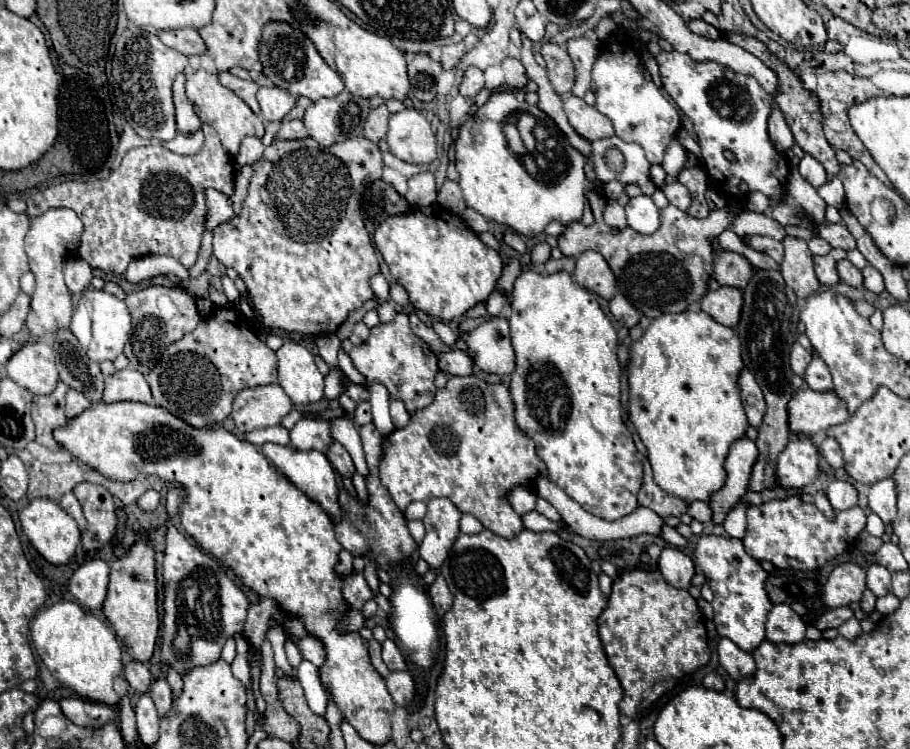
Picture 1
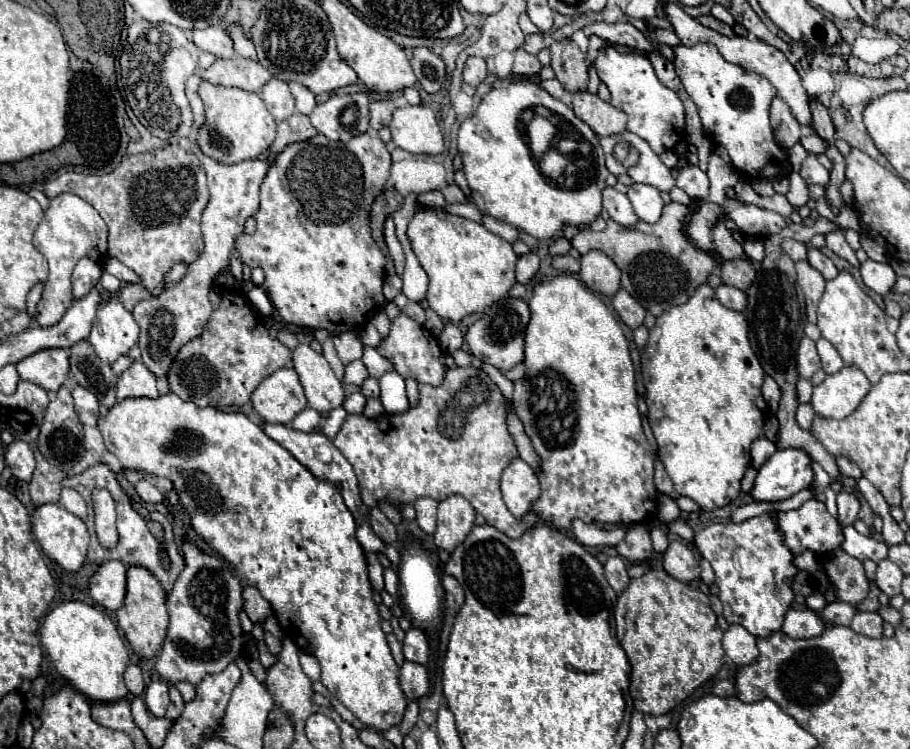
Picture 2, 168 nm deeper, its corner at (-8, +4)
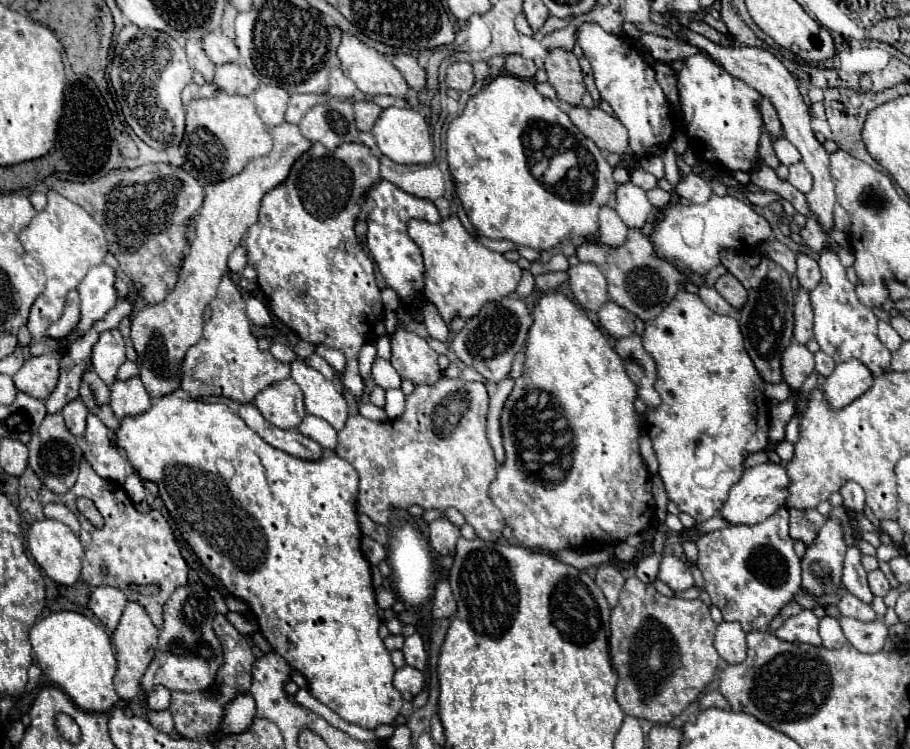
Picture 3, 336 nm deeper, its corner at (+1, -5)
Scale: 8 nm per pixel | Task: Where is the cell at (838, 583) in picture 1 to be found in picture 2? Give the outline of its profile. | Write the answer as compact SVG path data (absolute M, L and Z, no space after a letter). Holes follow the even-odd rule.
M838 549L834 557L826 561L824 567L830 581L836 585L836 595L840 601L856 605L862 599L866 599L870 583L864 575L862 563L856 557L850 557L842 549Z

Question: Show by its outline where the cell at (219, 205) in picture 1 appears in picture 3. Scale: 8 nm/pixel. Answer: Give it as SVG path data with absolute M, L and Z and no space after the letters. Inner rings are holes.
M283 122L271 128L273 150L257 160L251 160L241 174L217 184L205 184L205 202L197 214L197 232L185 250L179 268L179 280L169 296L153 306L143 306L131 320L131 342L137 350L139 378L151 398L161 398L175 392L181 384L181 364L185 352L203 336L203 310L213 300L221 276L227 272L229 254L241 244L249 226L257 222L261 198L283 184L295 160L311 148L311 142L301 136L295 124Z

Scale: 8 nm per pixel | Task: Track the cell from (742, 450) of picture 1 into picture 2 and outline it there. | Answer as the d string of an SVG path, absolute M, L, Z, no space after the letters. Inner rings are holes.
M760 437L752 443L750 447L750 463L754 469L760 469L764 465L764 461L776 453L776 445L772 441L768 441L766 437Z

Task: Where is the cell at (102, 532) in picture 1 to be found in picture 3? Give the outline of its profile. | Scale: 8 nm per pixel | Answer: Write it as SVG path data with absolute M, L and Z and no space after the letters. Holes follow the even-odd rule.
M87 460L81 462L79 468L79 478L75 486L67 494L53 494L45 486L39 492L39 502L49 504L49 502L61 502L67 508L73 510L73 514L81 522L81 532L79 540L85 548L85 558L83 558L83 572L81 580L87 582L89 586L113 586L125 592L127 600L141 604L151 622L161 628L163 624L163 604L167 598L173 594L175 588L187 584L187 574L189 566L181 554L181 548L177 546L177 536L165 516L159 510L151 510L147 514L139 512L131 498L127 496L125 488L113 480L105 480L95 474L91 464ZM85 496L95 502L95 506L101 510L105 518L103 528L91 526L87 518L83 518L75 506L75 498ZM103 568L107 568L107 574L103 574ZM143 588L143 590L139 590Z

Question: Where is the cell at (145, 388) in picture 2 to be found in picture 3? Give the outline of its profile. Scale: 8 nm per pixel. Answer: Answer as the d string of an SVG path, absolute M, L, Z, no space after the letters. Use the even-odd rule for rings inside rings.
M137 376L125 382L117 380L111 386L111 408L119 420L147 412L151 408L151 400L143 382Z

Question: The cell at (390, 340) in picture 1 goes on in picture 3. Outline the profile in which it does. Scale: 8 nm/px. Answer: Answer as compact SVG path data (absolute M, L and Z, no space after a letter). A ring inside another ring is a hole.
M397 326L397 332L391 338L391 350L393 350L391 364L401 374L403 380L407 378L407 380L413 380L415 384L435 384L441 378L443 372L439 370L439 364L437 364L437 352L421 336Z

